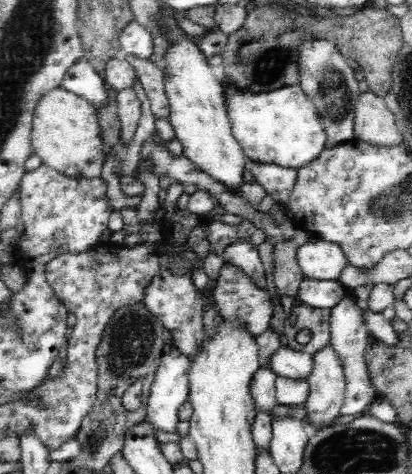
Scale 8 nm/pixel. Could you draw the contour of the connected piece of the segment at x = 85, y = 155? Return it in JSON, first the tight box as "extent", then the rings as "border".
{"extent":[31,87,106,178],"border":[[[61,87],[45,93],[37,103],[33,113],[31,146],[42,164],[66,177],[97,178],[102,173],[106,158],[100,132],[97,108],[84,97],[78,97]]]}

